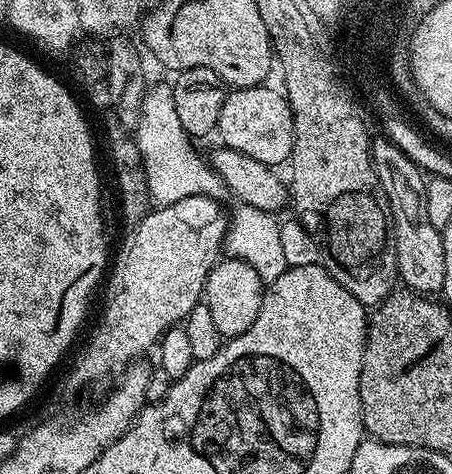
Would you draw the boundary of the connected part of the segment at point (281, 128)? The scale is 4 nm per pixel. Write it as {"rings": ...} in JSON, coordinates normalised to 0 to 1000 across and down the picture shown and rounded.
{"rings":[[[595,177],[560,179],[546,188],[511,186],[496,209],[496,226],[487,226],[487,251],[478,274],[489,304],[513,319],[531,319],[531,327],[549,327],[549,335],[575,335],[575,344],[600,352],[639,342],[646,302],[650,300],[650,253],[642,217],[622,194],[595,188]]]}

